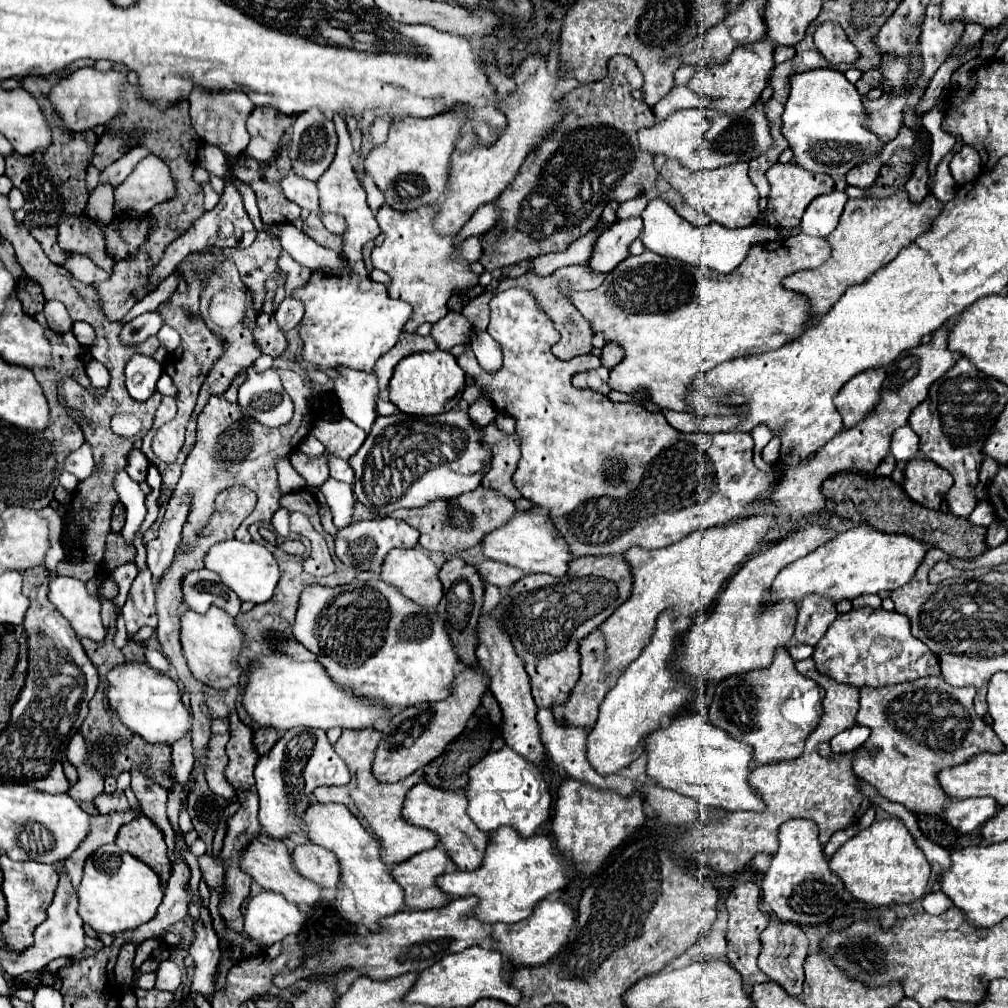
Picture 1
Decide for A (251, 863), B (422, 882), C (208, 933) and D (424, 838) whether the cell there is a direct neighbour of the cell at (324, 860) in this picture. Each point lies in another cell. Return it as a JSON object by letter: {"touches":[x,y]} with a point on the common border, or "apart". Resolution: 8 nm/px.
{"A":{"touches":[301,872]},"B":"apart","C":"apart","D":"apart"}

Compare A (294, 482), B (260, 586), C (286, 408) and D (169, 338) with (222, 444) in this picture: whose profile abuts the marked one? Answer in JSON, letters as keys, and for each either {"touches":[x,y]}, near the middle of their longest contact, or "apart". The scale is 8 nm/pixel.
{"A":{"touches":[277,474]},"B":{"touches":[241,540]},"C":{"touches":[285,391]},"D":"apart"}

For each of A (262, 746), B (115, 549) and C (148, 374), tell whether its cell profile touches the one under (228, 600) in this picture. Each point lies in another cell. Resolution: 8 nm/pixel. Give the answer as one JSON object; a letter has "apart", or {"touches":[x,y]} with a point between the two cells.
{"A":"apart","B":"apart","C":"apart"}

